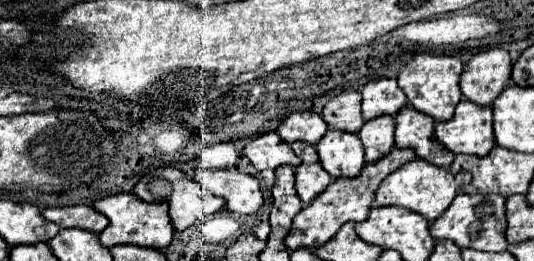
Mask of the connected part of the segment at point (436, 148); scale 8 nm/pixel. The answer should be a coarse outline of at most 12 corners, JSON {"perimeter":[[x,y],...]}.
{"perimeter":[[413,107],[395,115],[395,145],[447,169],[453,153],[435,137],[435,121]]}

